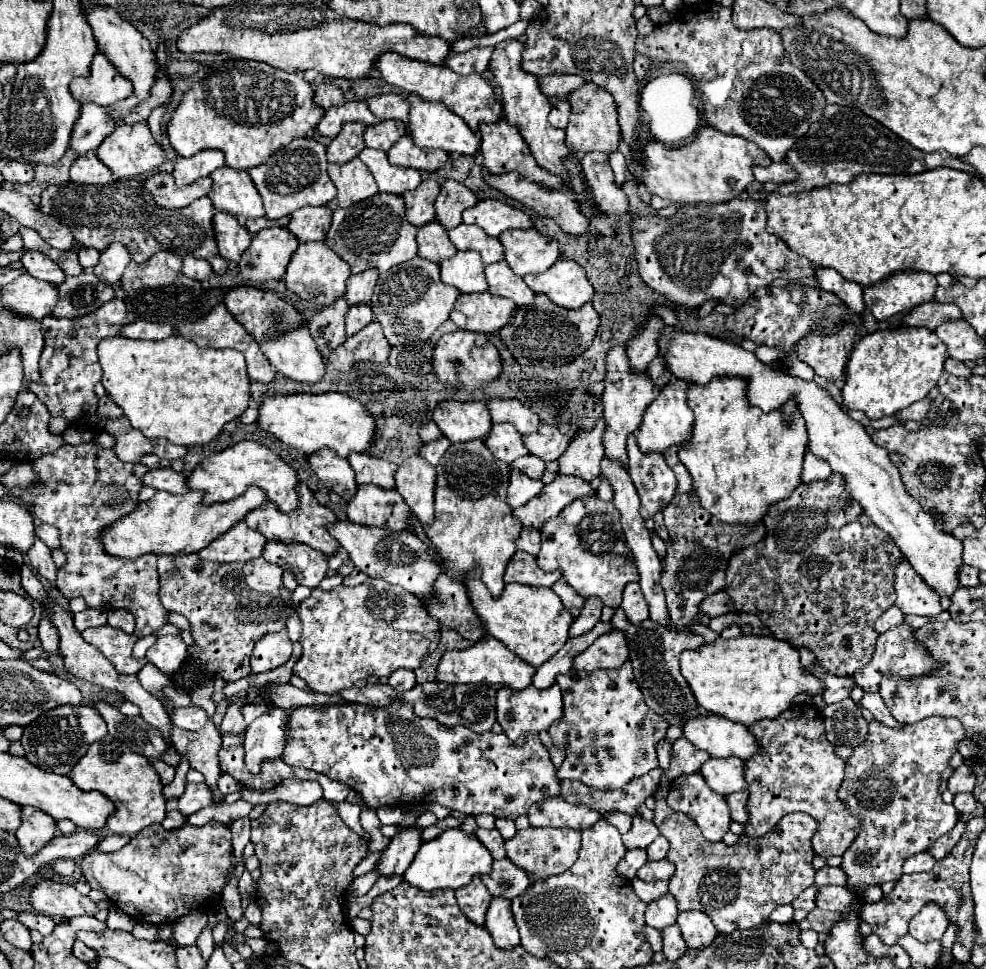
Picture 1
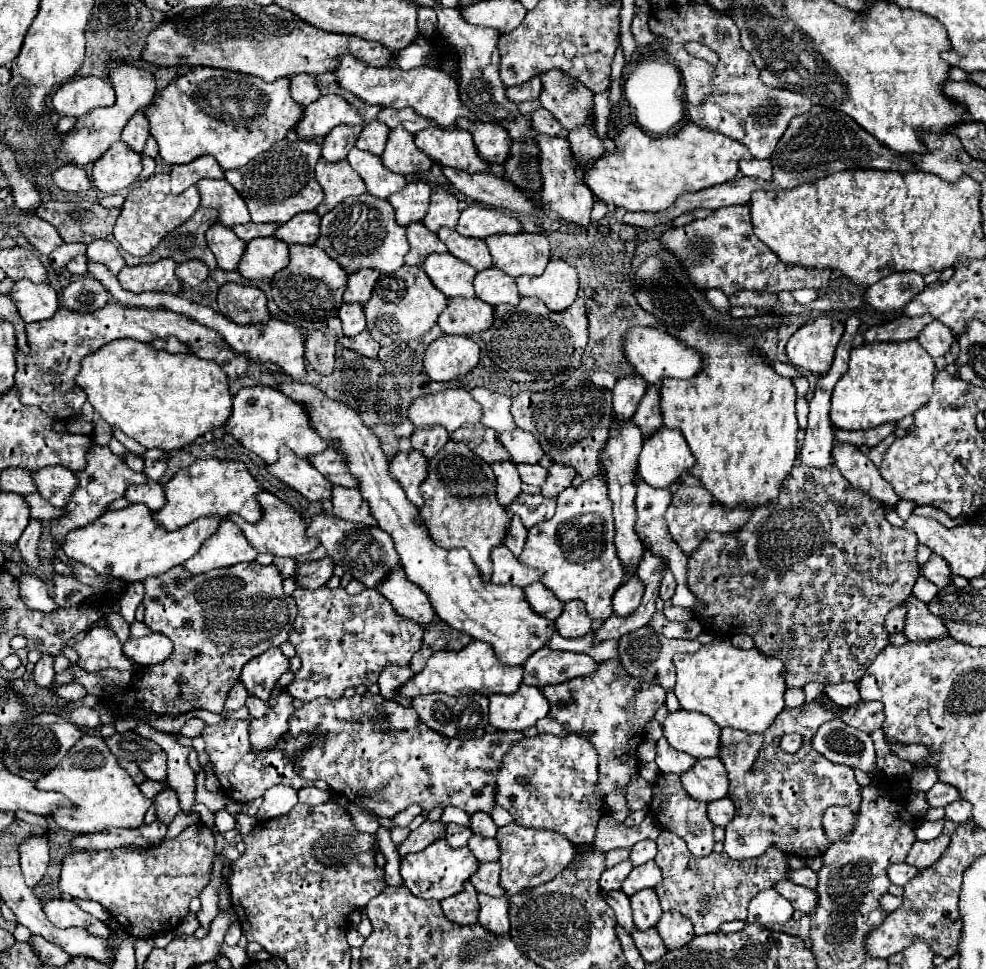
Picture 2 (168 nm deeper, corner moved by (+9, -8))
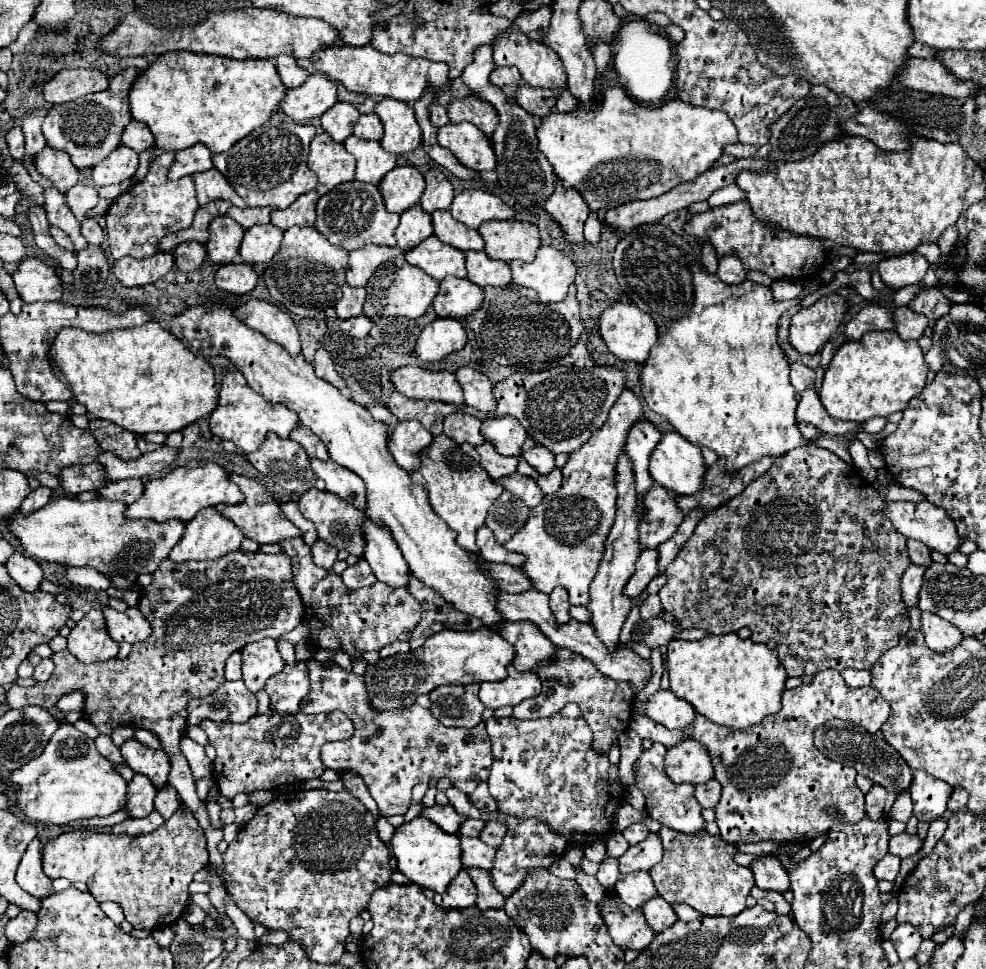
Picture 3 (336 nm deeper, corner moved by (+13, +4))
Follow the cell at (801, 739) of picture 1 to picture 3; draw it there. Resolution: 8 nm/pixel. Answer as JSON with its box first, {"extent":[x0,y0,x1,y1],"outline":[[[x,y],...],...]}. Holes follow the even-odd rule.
{"extent":[690,669,890,845],"outline":[[[834,669],[816,673],[812,683],[784,691],[782,709],[754,727],[730,729],[698,715],[690,737],[708,749],[714,777],[722,785],[722,799],[714,809],[720,837],[734,845],[766,839],[780,843],[810,841],[824,835],[832,825],[826,815],[828,807],[840,809],[848,821],[860,821],[864,793],[856,787],[856,769],[816,751],[812,733],[822,721],[838,718],[875,734],[888,715],[890,705],[874,687],[850,689]]]}

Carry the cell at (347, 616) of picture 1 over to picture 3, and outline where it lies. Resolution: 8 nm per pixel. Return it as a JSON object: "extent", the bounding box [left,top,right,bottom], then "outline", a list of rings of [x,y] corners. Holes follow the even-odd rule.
{"extent":[280,537,420,661],"outline":[[[300,537],[286,539],[280,543],[282,551],[290,557],[300,559],[300,567],[292,567],[294,587],[298,589],[304,603],[304,617],[310,627],[308,641],[316,649],[344,651],[352,661],[362,659],[368,651],[380,651],[392,641],[408,641],[418,619],[420,605],[410,597],[408,589],[390,589],[388,585],[374,583],[362,589],[348,589],[342,577],[314,565],[310,557],[310,547],[302,543]]]}

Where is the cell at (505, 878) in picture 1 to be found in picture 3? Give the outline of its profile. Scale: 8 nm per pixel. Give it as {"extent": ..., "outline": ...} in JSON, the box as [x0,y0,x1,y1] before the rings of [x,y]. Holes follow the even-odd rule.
{"extent":[462,837,494,869],"outline":[[[462,837],[462,865],[466,869],[470,867],[478,867],[478,869],[492,869],[494,865],[494,849],[488,847],[486,843],[482,843],[480,839],[470,839],[470,837]]]}

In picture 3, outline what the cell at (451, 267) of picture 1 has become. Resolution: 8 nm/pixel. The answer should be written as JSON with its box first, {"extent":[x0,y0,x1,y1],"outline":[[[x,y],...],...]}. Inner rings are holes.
{"extent":[406,237,466,281],"outline":[[[430,237],[408,251],[406,261],[410,261],[414,267],[424,269],[436,281],[444,281],[446,277],[466,277],[464,251],[438,241],[438,237]]]}

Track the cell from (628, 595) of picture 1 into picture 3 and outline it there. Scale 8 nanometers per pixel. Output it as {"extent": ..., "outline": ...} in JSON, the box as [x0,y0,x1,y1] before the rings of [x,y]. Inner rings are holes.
{"extent":[622,549,658,599],"outline":[[[644,549],[636,561],[636,571],[626,583],[622,593],[630,599],[638,597],[638,593],[642,593],[642,589],[656,577],[656,573],[658,573],[658,553],[656,549]]]}

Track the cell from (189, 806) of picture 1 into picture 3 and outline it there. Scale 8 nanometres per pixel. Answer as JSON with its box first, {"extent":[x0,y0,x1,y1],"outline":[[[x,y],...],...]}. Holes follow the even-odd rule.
{"extent":[126,775,158,817],"outline":[[[134,775],[134,779],[128,783],[128,805],[126,811],[130,817],[148,817],[154,811],[154,797],[158,789],[154,783],[150,783],[144,775]]]}

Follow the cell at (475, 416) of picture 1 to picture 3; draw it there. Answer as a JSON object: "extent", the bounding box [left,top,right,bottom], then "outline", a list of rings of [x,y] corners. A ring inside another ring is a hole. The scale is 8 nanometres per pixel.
{"extent":[392,367,466,409],"outline":[[[400,367],[392,373],[392,383],[398,393],[410,399],[432,399],[452,403],[460,409],[466,407],[462,387],[450,371],[426,371],[422,367]]]}

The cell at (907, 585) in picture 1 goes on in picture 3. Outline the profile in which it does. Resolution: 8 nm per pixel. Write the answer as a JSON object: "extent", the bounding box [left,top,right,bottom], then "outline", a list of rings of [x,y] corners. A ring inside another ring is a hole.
{"extent":[920,611,962,651],"outline":[[[922,611],[920,613],[920,631],[924,633],[924,639],[926,639],[926,645],[930,649],[940,649],[940,651],[946,651],[946,649],[952,649],[954,645],[958,645],[958,641],[962,641],[962,633],[958,633],[958,629],[954,629],[954,625],[950,625],[948,621],[940,619],[938,615],[934,613],[926,613]]]}

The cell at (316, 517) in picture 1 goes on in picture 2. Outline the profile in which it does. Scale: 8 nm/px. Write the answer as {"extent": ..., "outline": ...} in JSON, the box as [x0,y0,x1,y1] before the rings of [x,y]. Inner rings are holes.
{"extent":[230,491,320,557],"outline":[[[260,491],[256,495],[256,501],[262,505],[262,519],[256,523],[248,523],[238,515],[230,515],[230,519],[242,529],[242,533],[246,535],[246,539],[250,541],[250,545],[258,551],[258,553],[272,553],[272,555],[280,555],[280,557],[298,557],[304,553],[314,551],[320,541],[318,539],[310,539],[306,537],[306,525],[302,521],[302,517],[282,499],[274,497],[268,491]]]}

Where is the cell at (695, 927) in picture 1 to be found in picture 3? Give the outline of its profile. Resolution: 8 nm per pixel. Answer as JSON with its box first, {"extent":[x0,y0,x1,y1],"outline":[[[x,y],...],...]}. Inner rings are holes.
{"extent":[642,897,678,933],"outline":[[[662,897],[650,899],[650,901],[642,907],[642,911],[644,911],[644,915],[646,915],[648,925],[650,925],[656,933],[662,933],[664,929],[672,927],[674,921],[678,919],[676,913],[674,913],[674,909],[672,909],[672,905],[666,903],[666,901],[662,901]]]}

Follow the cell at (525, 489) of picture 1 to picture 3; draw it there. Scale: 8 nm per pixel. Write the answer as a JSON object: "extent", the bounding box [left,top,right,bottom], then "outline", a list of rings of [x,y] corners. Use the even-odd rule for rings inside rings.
{"extent":[476,443,518,481],"outline":[[[482,443],[480,447],[476,447],[476,451],[480,453],[482,467],[488,471],[488,475],[494,481],[500,481],[500,479],[512,475],[518,467],[518,457],[504,457],[490,443]]]}

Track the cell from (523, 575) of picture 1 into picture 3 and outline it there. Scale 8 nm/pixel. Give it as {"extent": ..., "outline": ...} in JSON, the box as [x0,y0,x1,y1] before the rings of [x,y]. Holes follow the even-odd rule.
{"extent":[476,527,526,567],"outline":[[[480,527],[476,533],[476,543],[478,543],[478,553],[482,559],[486,559],[488,563],[506,563],[512,567],[520,567],[524,565],[526,557],[512,553],[508,549],[504,549],[504,545],[500,545],[494,537],[494,533],[488,527]]]}

